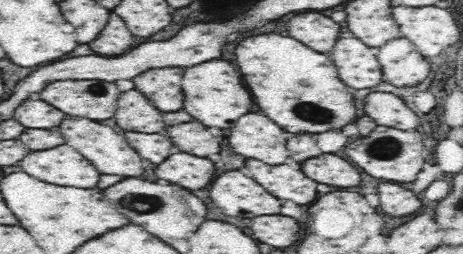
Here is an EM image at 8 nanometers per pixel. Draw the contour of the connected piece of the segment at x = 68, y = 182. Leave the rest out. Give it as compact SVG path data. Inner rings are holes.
M59 145L45 151L31 151L27 157L21 159L19 165L29 177L59 187L93 189L99 181L97 169L85 159L85 155L69 145Z

